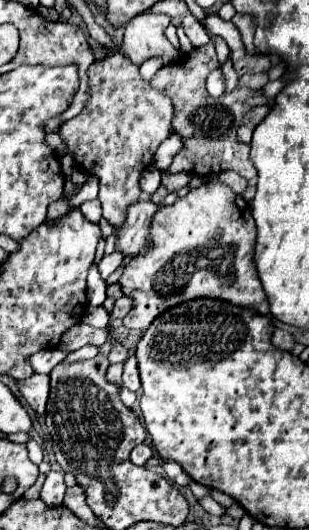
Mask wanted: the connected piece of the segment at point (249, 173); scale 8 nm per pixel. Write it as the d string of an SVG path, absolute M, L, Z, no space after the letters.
M209 42L201 48L195 48L191 54L183 56L179 62L171 66L163 66L153 76L153 88L167 94L175 106L175 120L173 130L183 136L183 150L173 158L169 172L193 172L197 176L213 176L223 170L235 170L243 178L251 180L257 170L249 160L249 144L237 140L239 122L251 108L259 104L271 104L261 92L253 92L249 88L235 88L233 94L211 98L205 90L207 70L191 66L207 66L207 58L217 56L215 44Z

